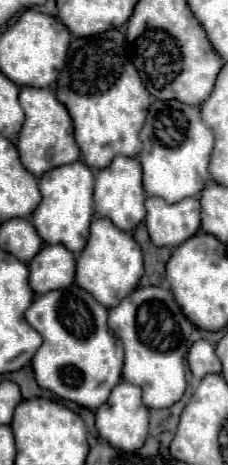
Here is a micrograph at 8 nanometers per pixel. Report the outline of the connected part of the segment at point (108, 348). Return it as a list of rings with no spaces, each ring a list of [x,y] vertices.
[[[71,285],[69,289],[37,295],[29,311],[25,311],[25,319],[43,337],[43,345],[31,361],[37,383],[87,409],[105,403],[111,389],[121,381],[123,367],[123,347],[109,331],[107,309],[85,289]]]

